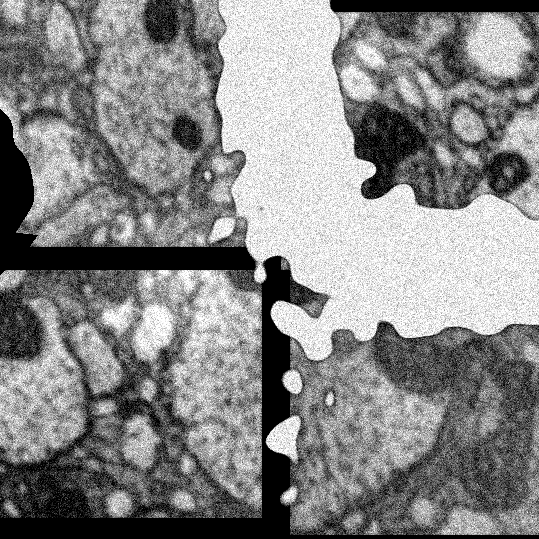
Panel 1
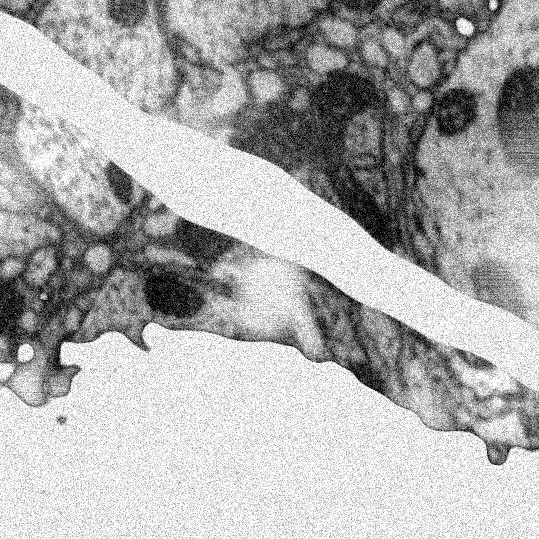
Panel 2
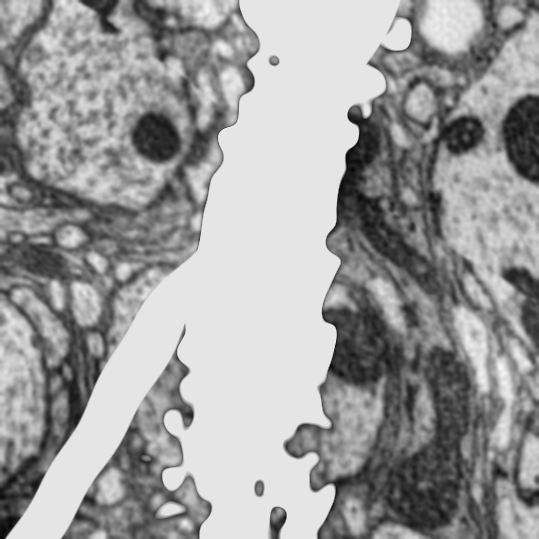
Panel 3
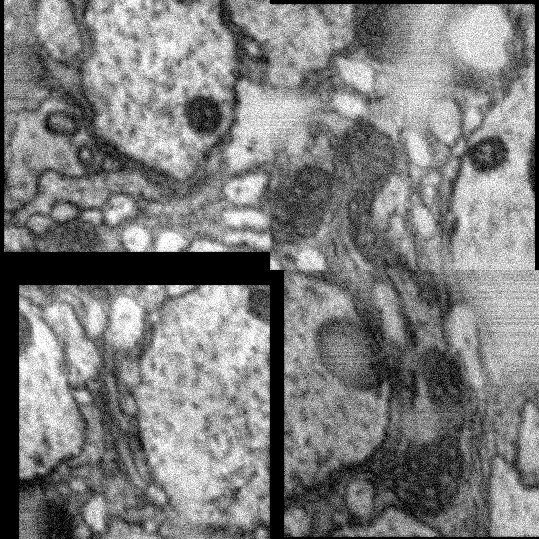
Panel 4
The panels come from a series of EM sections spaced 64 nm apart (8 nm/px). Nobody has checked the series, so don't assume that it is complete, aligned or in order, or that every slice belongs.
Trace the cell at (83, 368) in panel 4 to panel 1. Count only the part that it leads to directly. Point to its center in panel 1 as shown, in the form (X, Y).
(106, 374)

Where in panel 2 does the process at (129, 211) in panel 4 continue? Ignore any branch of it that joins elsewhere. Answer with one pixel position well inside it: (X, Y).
(42, 265)

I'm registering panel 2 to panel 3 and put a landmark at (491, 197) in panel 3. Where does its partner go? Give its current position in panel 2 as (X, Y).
(479, 185)

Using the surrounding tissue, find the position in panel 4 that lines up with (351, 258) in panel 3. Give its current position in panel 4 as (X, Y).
(335, 266)

